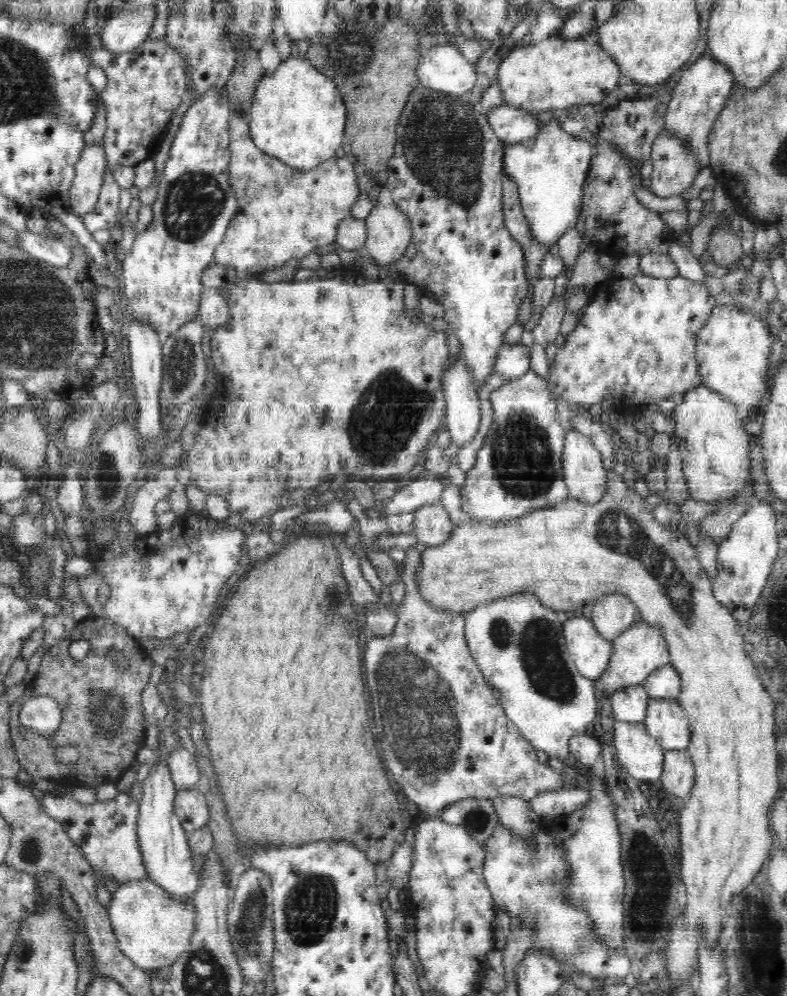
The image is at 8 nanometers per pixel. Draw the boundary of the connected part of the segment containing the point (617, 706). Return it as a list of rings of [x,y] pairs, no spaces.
[[[641,684],[626,688],[622,692],[612,693],[607,697],[612,706],[610,714],[616,721],[642,724],[650,698]]]

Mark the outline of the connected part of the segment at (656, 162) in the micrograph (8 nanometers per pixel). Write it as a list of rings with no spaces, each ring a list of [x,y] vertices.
[[[665,128],[658,133],[653,142],[650,162],[652,164],[650,189],[660,198],[682,194],[684,190],[692,186],[692,182],[696,180],[698,172],[702,169],[702,165],[698,165],[696,159],[686,151],[684,144],[681,144],[674,136],[669,136]]]

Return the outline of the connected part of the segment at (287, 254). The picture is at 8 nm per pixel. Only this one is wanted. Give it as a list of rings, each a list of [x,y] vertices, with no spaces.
[[[244,107],[232,110],[229,136],[229,183],[236,193],[238,206],[222,242],[217,246],[214,264],[236,268],[237,272],[264,273],[276,266],[279,268],[280,264],[291,258],[304,258],[316,246],[336,242],[337,226],[350,216],[359,197],[357,173],[352,162],[345,157],[333,157],[307,171],[296,170],[284,164],[254,144],[249,131],[248,111]]]

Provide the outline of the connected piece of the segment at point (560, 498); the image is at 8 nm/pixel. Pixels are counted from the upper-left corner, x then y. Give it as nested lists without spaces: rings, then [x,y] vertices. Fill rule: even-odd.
[[[532,369],[527,370],[526,374],[522,374],[520,378],[516,378],[512,381],[508,381],[501,385],[497,390],[492,392],[489,401],[492,405],[492,423],[489,426],[488,432],[483,439],[482,447],[477,451],[474,466],[466,473],[466,482],[464,486],[460,487],[460,497],[462,497],[462,511],[464,517],[471,522],[483,522],[486,521],[489,524],[496,524],[500,522],[507,522],[511,519],[516,519],[525,516],[529,513],[545,509],[546,507],[554,507],[559,503],[562,503],[569,499],[569,491],[566,487],[566,482],[563,474],[563,450],[565,446],[565,434],[564,428],[560,425],[558,413],[556,411],[556,401],[550,397],[550,391],[548,390],[548,383],[544,381],[535,371]]]

